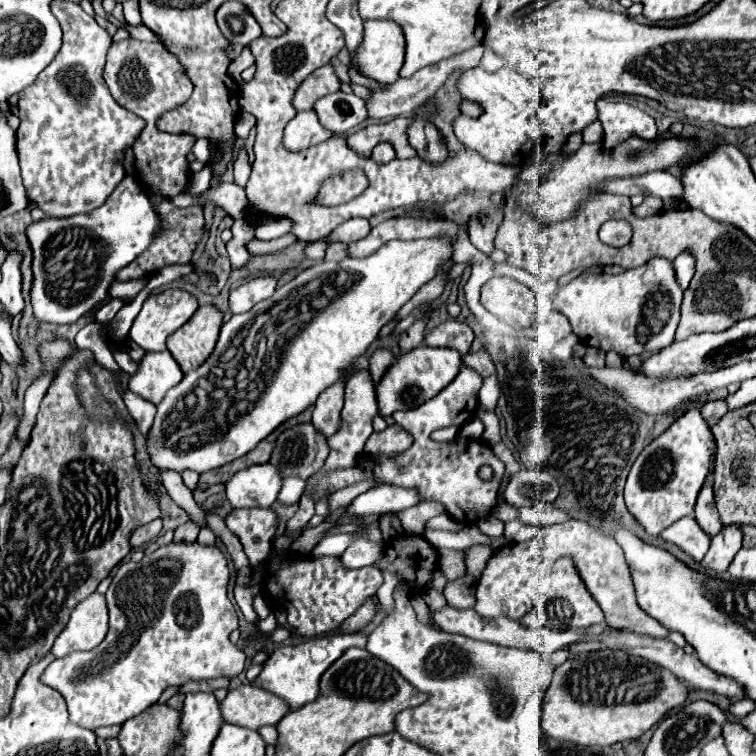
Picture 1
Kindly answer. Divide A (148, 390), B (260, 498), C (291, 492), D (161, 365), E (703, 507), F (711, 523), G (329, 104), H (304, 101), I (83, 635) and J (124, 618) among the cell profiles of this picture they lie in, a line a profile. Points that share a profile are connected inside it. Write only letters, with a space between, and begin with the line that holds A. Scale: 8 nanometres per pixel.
A D
B
C
E F
G
H
I
J

